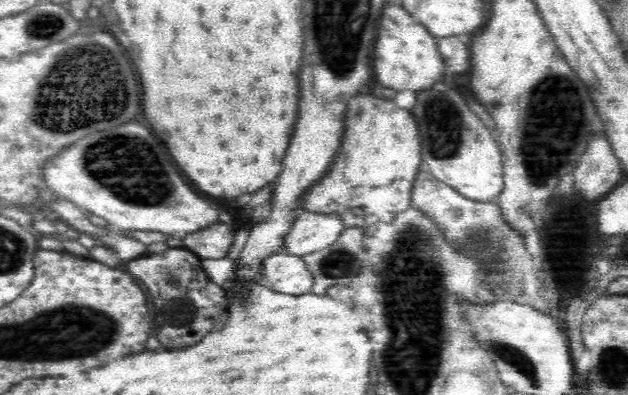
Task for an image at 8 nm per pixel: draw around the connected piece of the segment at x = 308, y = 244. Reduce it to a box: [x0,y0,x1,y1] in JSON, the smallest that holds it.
[283,209,345,256]

